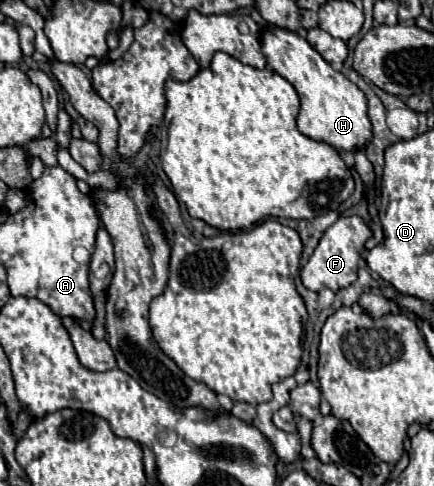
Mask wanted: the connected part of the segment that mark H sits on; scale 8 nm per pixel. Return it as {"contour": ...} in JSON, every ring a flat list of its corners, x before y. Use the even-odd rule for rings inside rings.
{"contour":[[265,28,261,34,261,50,267,64,291,82,299,94,301,110,297,116,297,128,301,134,333,146,339,154,363,150,363,146,371,142,371,122,367,116,365,94,341,72,333,70,303,36,281,28]]}

